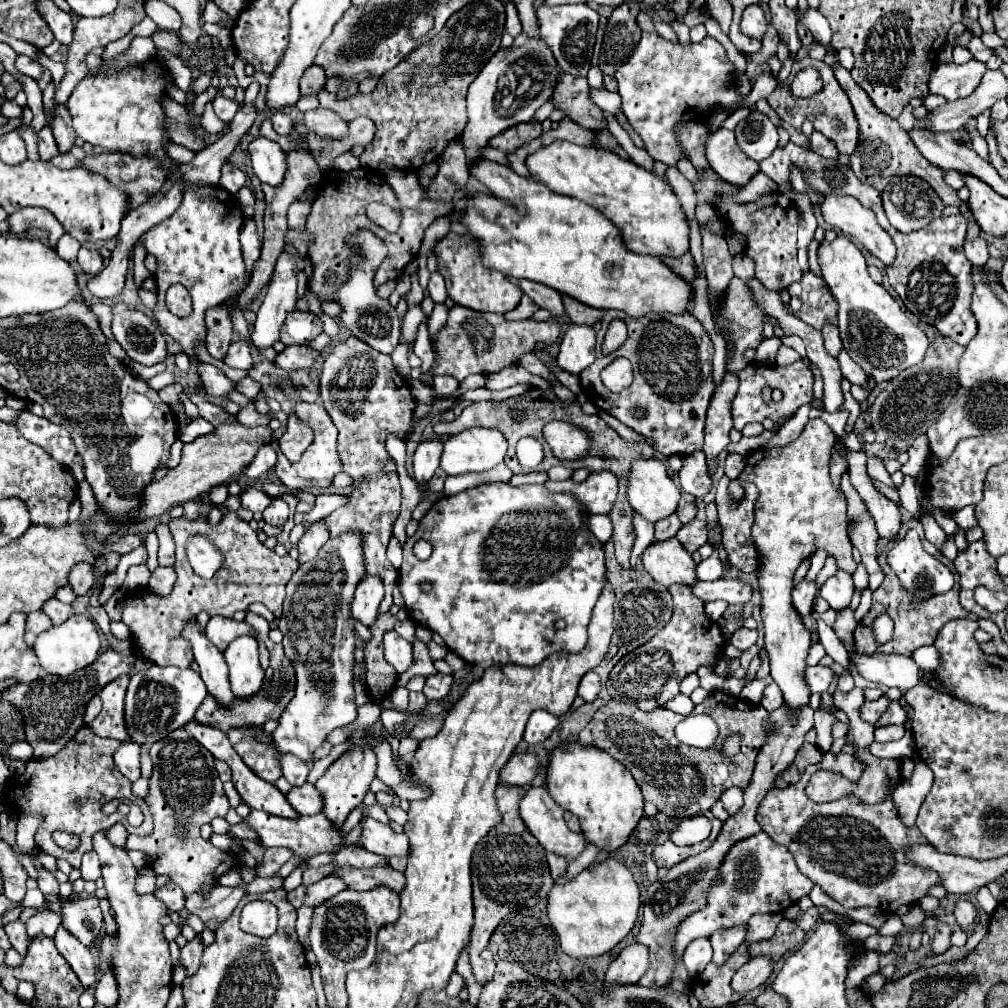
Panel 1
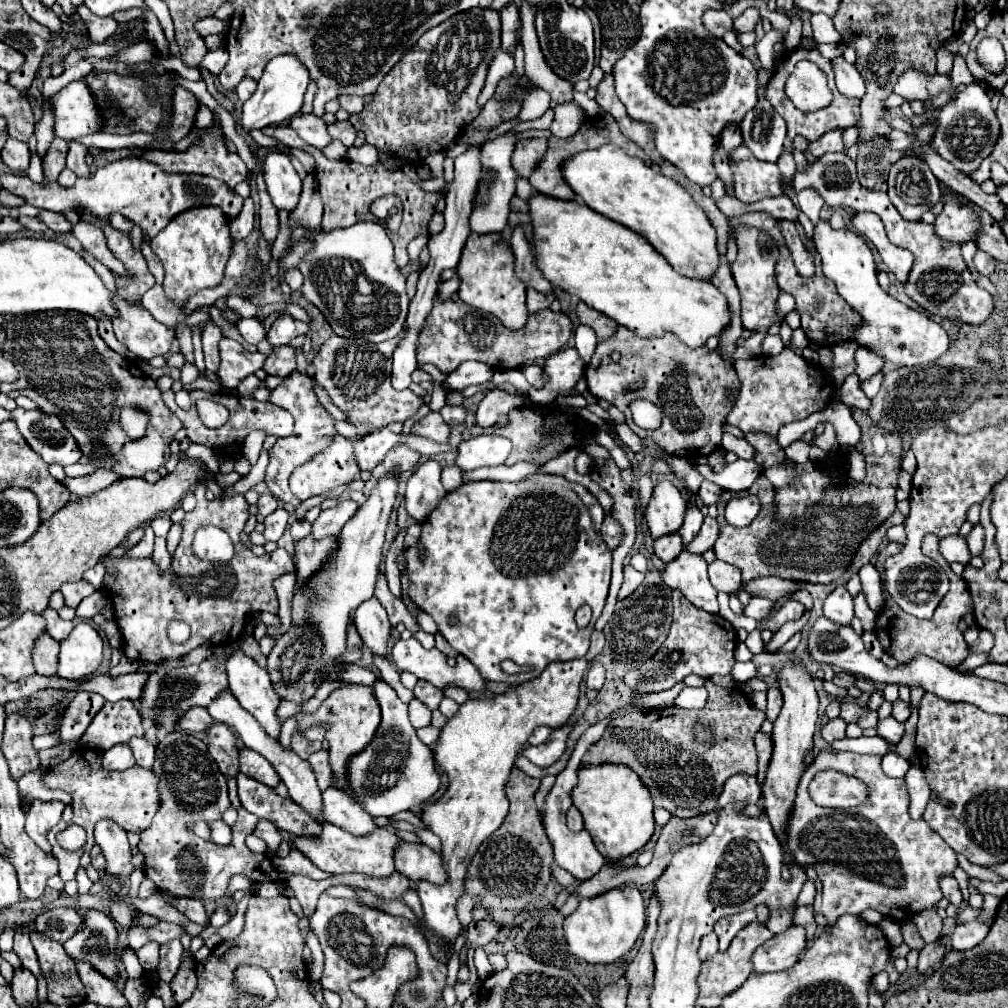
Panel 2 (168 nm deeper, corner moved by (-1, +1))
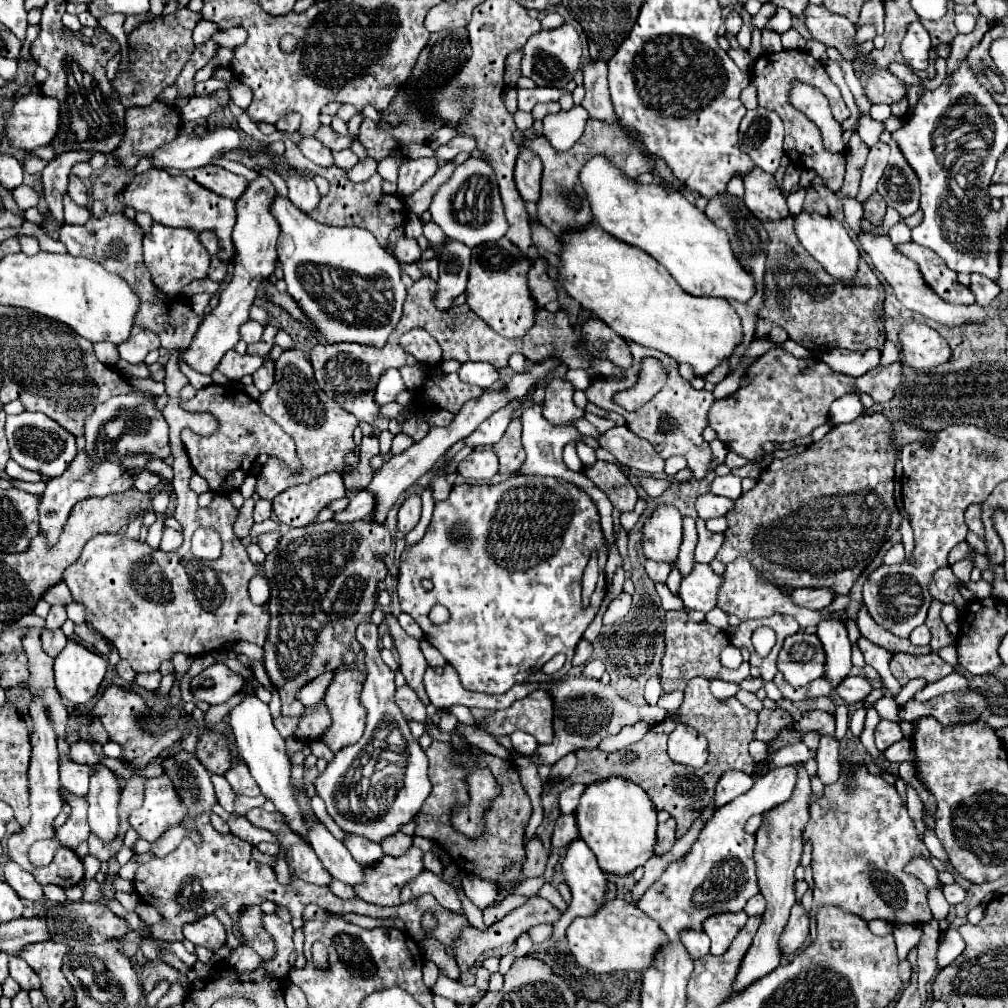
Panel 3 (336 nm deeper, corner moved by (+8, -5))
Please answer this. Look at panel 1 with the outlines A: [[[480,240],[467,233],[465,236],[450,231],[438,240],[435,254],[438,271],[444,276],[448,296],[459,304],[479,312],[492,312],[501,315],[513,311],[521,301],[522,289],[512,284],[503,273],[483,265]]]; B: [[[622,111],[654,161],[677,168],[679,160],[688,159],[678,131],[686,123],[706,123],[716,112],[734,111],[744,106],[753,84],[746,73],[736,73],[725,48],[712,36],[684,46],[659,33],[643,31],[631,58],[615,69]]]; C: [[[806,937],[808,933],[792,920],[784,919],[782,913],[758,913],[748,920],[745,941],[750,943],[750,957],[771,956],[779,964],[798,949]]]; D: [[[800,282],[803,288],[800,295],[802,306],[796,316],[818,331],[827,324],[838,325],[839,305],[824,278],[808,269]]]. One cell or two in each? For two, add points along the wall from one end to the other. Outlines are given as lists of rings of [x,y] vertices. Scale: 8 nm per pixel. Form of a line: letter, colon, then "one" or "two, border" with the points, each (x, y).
A: one
B: one
C: two, border (784, 919), (777, 925), (770, 937), (750, 943)
D: one

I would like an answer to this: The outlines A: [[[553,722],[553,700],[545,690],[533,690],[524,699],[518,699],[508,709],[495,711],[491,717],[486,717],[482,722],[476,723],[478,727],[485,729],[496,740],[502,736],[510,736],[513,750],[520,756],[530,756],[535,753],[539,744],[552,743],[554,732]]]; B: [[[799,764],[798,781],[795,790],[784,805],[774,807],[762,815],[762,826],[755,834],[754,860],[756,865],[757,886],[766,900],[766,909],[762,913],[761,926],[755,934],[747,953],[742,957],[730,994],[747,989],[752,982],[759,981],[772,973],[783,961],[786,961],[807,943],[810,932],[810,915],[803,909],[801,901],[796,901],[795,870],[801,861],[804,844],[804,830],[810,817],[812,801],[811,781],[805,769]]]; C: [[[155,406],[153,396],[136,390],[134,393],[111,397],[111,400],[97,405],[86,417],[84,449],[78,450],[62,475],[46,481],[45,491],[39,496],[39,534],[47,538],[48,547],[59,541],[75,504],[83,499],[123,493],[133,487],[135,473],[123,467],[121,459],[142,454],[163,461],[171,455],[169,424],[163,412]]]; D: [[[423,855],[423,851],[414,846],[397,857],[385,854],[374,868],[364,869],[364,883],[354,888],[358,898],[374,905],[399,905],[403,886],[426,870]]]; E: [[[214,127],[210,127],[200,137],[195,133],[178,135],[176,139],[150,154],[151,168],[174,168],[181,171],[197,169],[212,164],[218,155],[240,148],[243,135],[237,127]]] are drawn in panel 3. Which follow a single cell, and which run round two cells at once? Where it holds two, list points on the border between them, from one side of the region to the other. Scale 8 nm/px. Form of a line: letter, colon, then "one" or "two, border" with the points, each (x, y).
A: two, border (509, 735), (517, 729), (525, 730), (540, 743)
B: two, border (796, 901), (790, 908), (788, 921), (779, 937), (784, 960)
C: one
D: one
E: one

